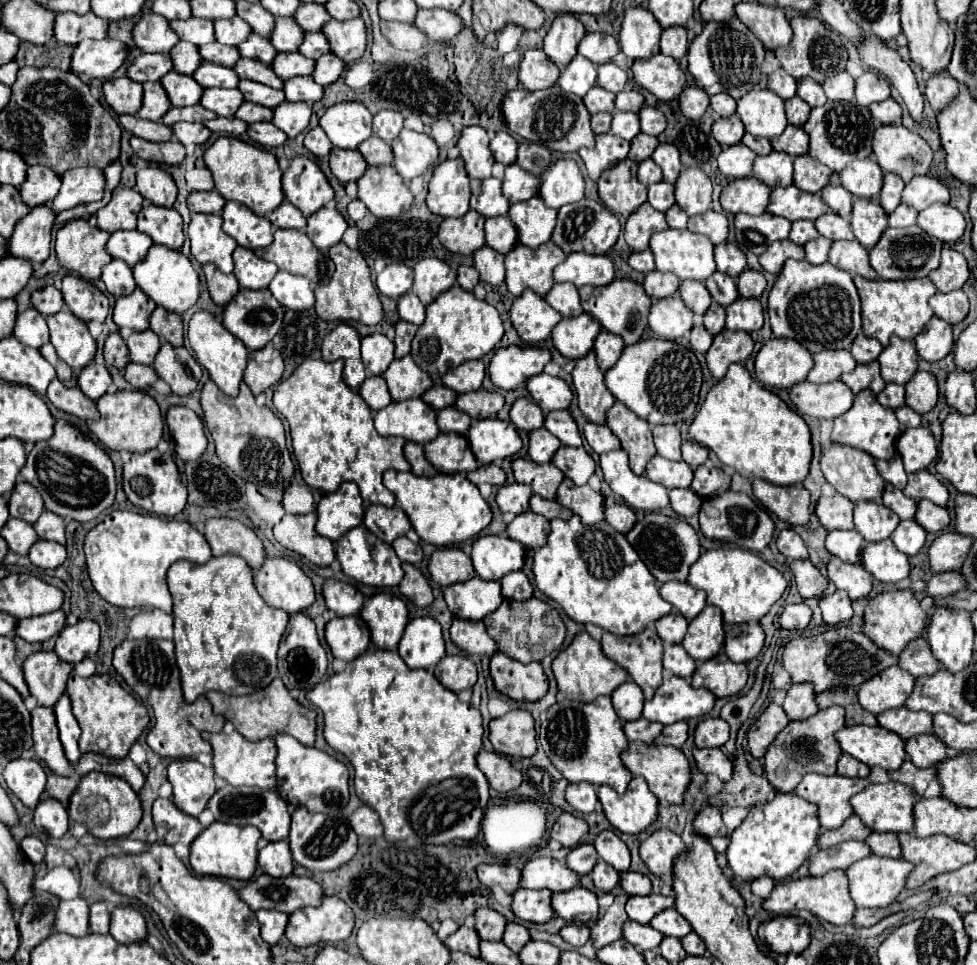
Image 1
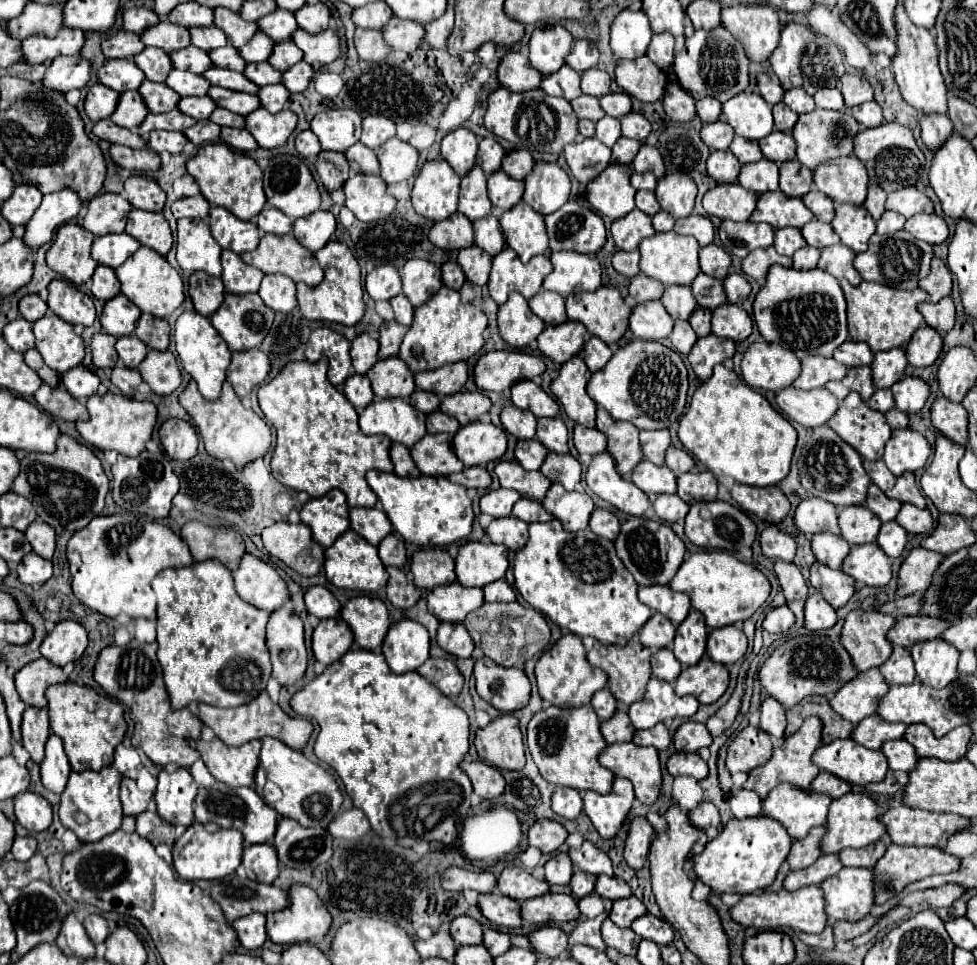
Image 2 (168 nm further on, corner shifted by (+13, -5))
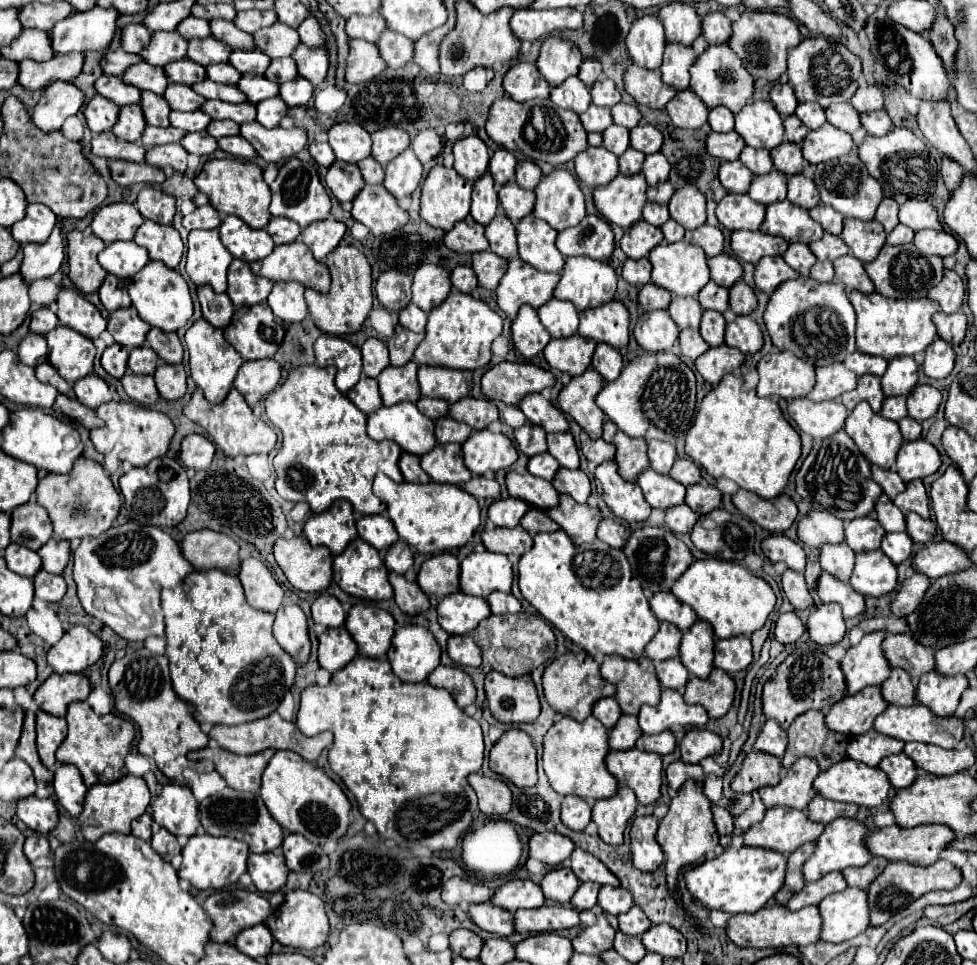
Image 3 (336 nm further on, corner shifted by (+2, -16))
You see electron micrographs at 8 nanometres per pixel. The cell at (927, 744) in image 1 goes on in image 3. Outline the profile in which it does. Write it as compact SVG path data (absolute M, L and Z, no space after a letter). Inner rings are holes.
M904 752L886 756L878 766L888 774L888 780L894 788L908 788L916 778L916 764Z

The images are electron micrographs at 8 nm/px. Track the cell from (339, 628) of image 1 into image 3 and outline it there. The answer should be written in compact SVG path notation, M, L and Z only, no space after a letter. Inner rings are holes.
M344 626L340 628L328 628L318 638L318 662L328 672L338 672L338 668L350 664L350 660L356 658L358 648L352 640L352 636L346 632Z

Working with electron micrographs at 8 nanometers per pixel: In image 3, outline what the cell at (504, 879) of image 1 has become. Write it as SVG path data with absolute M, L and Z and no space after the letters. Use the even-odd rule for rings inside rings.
M450 878L442 888L442 900L450 906L458 902L490 902L492 890L478 882L468 882L464 878Z

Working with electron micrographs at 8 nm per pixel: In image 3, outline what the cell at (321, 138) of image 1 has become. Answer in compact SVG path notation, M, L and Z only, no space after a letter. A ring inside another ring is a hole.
M312 142L312 144L310 144L310 156L312 156L320 166L324 166L324 168L328 168L328 166L334 162L334 152L332 152L332 148L330 148L328 142L322 142L322 144Z

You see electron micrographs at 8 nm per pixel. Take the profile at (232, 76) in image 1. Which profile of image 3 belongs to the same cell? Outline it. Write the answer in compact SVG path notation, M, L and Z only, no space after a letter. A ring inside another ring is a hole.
M168 84L166 92L166 102L170 104L172 110L180 110L180 112L192 112L192 110L200 110L200 106L206 102L206 98L198 96L190 86L186 84Z

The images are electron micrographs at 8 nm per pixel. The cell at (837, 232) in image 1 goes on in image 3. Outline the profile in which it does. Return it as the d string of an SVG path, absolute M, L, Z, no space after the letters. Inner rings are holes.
M824 234L820 240L810 244L810 248L818 260L830 260L830 262L840 256L846 256L850 252L846 242L834 234Z

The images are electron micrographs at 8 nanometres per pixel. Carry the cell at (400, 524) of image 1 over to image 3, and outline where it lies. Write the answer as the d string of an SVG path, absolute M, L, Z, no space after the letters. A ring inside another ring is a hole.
M382 514L362 516L358 520L358 536L380 552L390 548L390 544L394 544L394 540L398 540L398 532L396 532L392 520Z

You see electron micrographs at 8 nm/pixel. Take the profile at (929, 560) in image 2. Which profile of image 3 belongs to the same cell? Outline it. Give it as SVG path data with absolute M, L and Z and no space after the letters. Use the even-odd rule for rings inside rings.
M912 572L912 576L908 576L900 590L898 596L894 598L890 610L898 616L898 618L906 618L910 612L914 612L918 608L918 604L922 602L922 596L926 594L926 588L930 588L932 580L928 576L922 576L922 572Z

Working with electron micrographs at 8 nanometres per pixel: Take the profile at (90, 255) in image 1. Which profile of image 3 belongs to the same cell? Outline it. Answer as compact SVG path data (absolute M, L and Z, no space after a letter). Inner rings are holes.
M72 230L66 236L68 240L68 276L76 284L76 288L82 294L98 292L102 286L102 280L106 276L106 270L98 264L98 254L104 250L104 242L86 232Z

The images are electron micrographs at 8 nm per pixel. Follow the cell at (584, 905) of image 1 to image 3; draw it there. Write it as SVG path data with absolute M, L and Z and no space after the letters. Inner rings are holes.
M554 904L554 906L540 906L534 910L518 910L516 932L556 932L564 928L574 928L580 924L580 912L572 906Z

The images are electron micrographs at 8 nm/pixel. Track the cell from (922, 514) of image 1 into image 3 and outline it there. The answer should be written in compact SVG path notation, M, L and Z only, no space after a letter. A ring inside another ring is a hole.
M908 512L906 514L906 532L914 542L922 542L928 544L936 538L936 524L932 520L926 520L922 516L918 516L916 512Z

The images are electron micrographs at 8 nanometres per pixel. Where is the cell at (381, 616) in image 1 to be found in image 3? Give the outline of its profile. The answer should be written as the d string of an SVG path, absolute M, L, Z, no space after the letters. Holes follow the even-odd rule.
M358 602L346 618L346 630L352 634L358 650L368 658L382 658L394 636L394 616L378 606Z

